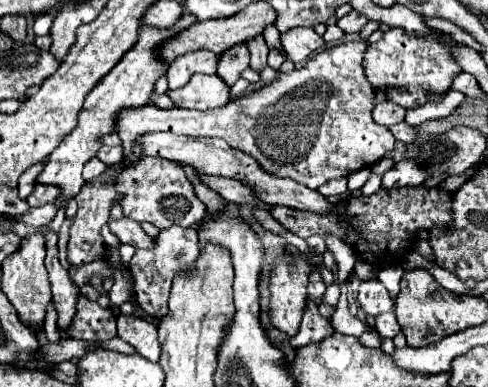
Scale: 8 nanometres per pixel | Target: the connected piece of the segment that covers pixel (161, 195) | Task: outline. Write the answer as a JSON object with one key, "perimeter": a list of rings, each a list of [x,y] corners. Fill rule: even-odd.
{"perimeter":[[[144,156],[136,166],[128,166],[118,178],[118,190],[124,194],[124,200],[122,200],[124,216],[136,222],[150,222],[160,230],[174,224],[194,226],[206,214],[206,206],[204,202],[198,200],[194,186],[184,174],[182,166],[164,158]]]}

